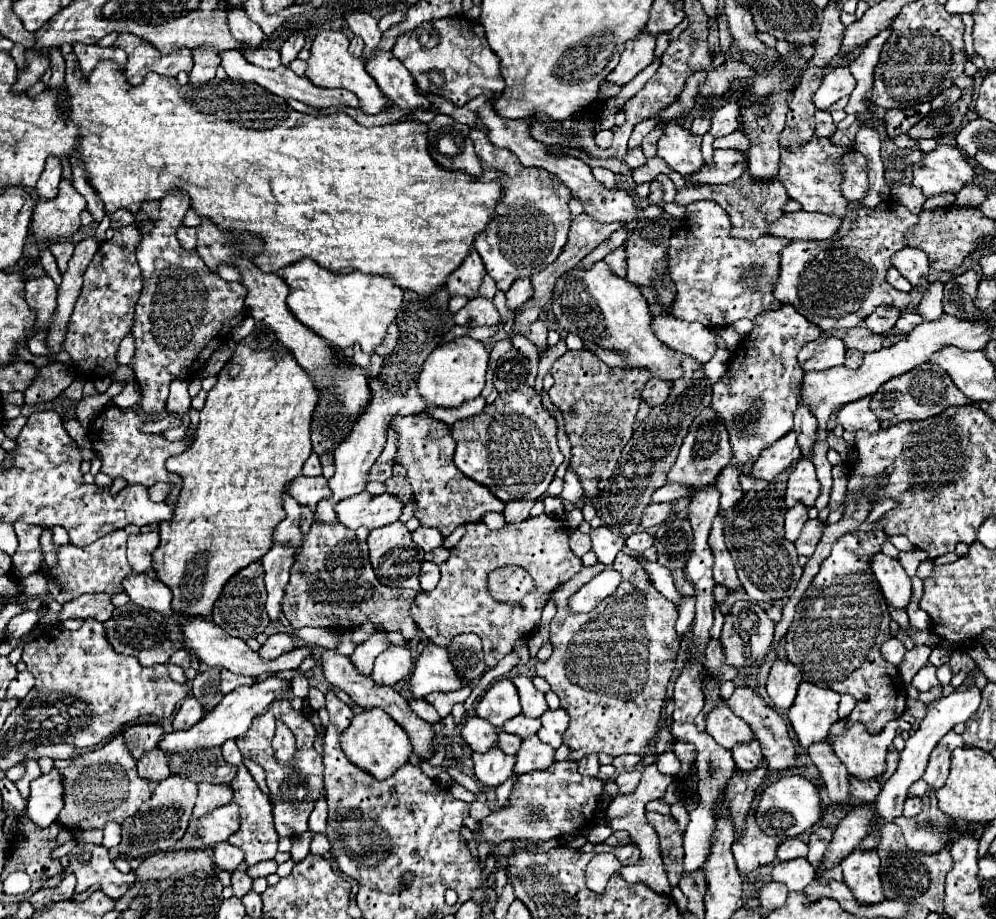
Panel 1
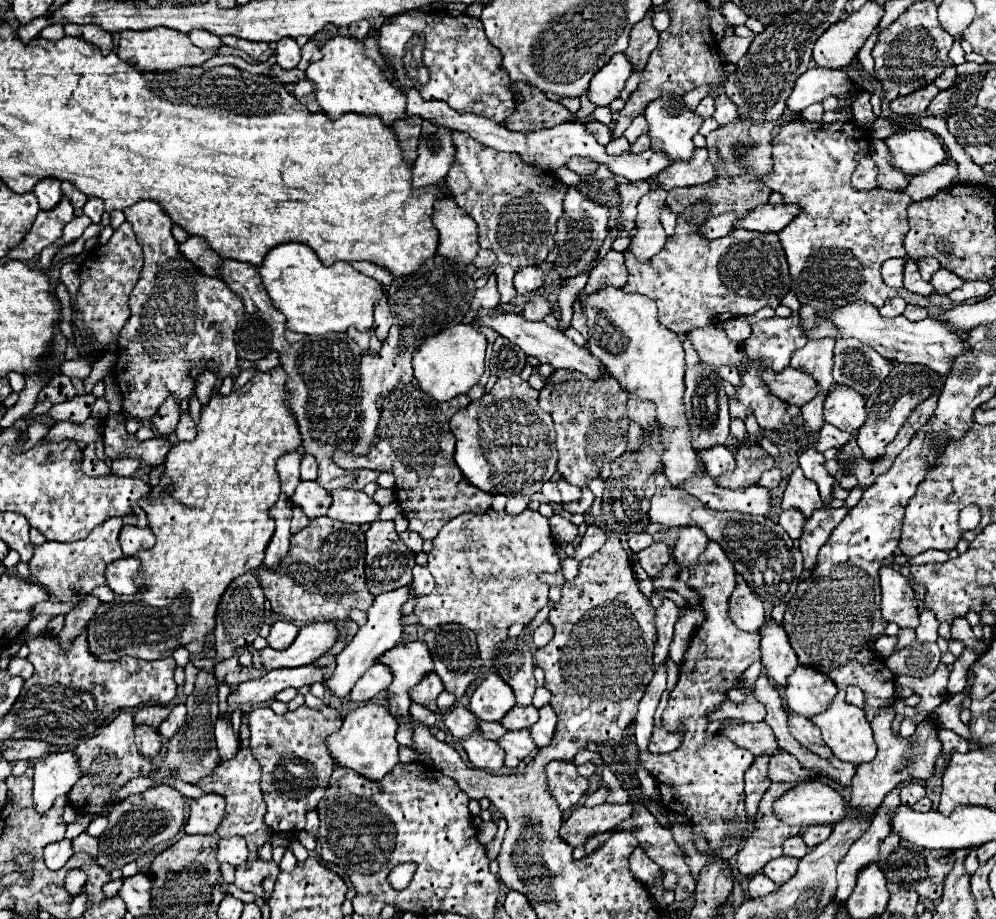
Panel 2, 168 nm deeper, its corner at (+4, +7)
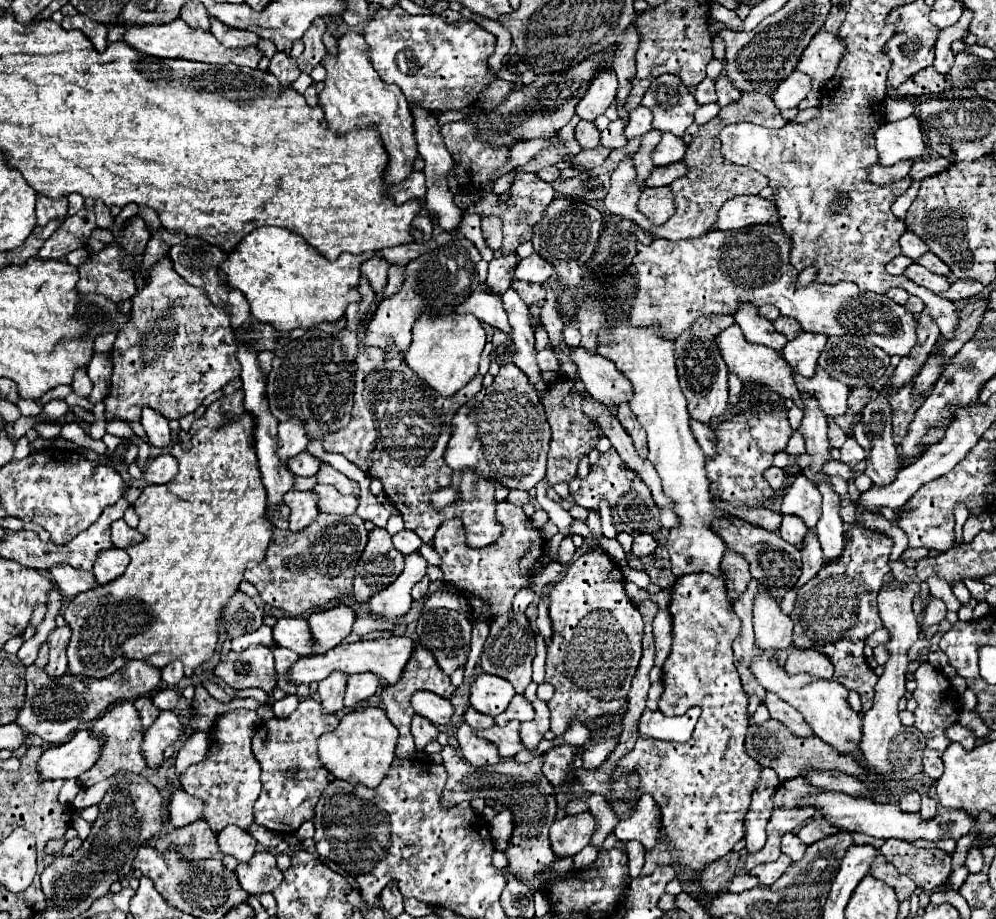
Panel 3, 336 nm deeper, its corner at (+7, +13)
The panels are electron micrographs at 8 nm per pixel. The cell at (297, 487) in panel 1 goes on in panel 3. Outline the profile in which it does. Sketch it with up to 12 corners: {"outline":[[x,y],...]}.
{"outline":[[288,491],[290,531],[318,517],[318,493]]}

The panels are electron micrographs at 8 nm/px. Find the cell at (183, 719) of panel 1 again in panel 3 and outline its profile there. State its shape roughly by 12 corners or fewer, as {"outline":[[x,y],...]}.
{"outline":[[162,711],[144,733],[142,755],[160,767],[164,749],[182,735],[172,711]]}

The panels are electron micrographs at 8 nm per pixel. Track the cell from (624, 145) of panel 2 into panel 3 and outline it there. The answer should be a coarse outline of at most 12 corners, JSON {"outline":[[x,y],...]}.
{"outline":[[582,149],[568,157],[568,163],[578,163],[584,169],[600,167],[612,149]]}

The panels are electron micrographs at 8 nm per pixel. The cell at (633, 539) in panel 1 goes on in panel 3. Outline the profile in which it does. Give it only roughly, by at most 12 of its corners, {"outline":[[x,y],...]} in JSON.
{"outline":[[638,533],[632,543],[636,557],[654,553],[658,543],[648,533]]}

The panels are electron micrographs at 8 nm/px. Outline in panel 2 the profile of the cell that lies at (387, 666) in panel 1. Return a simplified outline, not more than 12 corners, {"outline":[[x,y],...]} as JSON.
{"outline":[[375,663],[351,689],[351,701],[365,703],[385,691],[393,679]]}

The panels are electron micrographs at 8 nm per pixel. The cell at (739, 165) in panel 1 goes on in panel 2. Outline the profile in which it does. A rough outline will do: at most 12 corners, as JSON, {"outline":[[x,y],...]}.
{"outline":[[705,149],[693,159],[673,161],[655,183],[673,187],[703,185],[715,177]]}

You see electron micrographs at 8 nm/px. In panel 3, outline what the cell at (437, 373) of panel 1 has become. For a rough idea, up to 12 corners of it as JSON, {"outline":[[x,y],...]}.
{"outline":[[420,317],[406,365],[442,397],[476,373],[476,317]]}

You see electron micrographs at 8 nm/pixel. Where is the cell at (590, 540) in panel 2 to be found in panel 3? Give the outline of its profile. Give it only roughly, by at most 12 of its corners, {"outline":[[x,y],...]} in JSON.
{"outline":[[564,537],[558,549],[560,563],[570,563],[576,547]]}

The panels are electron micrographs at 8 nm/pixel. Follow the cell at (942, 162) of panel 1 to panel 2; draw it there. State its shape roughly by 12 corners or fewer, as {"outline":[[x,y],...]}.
{"outline":[[927,129],[895,133],[885,143],[891,165],[911,177],[947,161]]}

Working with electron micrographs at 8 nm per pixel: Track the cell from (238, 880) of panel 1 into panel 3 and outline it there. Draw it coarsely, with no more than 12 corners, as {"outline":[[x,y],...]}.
{"outline":[[270,851],[238,863],[240,887],[272,893],[284,879]]}

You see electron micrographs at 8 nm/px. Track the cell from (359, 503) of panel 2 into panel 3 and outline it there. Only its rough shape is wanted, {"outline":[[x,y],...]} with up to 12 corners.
{"outline":[[316,485],[318,509],[332,515],[354,515],[356,495],[342,495],[334,485]]}

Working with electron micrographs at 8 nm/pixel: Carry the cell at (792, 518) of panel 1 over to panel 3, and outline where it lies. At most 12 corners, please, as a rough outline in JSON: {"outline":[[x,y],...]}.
{"outline":[[790,515],[782,517],[778,533],[798,545],[808,531],[806,523]]}

